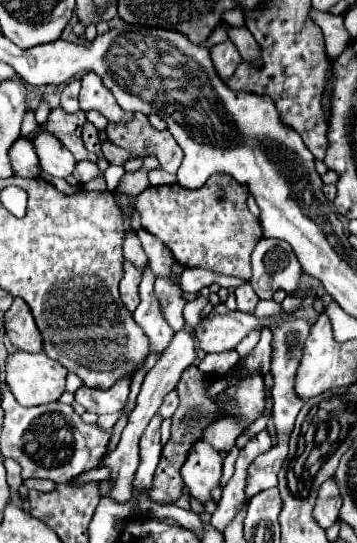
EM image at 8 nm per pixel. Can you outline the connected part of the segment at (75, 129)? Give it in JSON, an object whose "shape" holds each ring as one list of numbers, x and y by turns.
{"shape":[[57,107,57,109,53,109,49,113,49,119,45,121,45,125,43,127,37,127,33,133,29,133,27,139,33,141,35,139,35,133,39,133,41,129,45,129,51,135,55,135,75,155,77,161,83,161,83,159,93,159,95,161,95,155,85,149,83,139,81,139,83,123,85,123,85,113,83,111,65,113,63,107]]}

